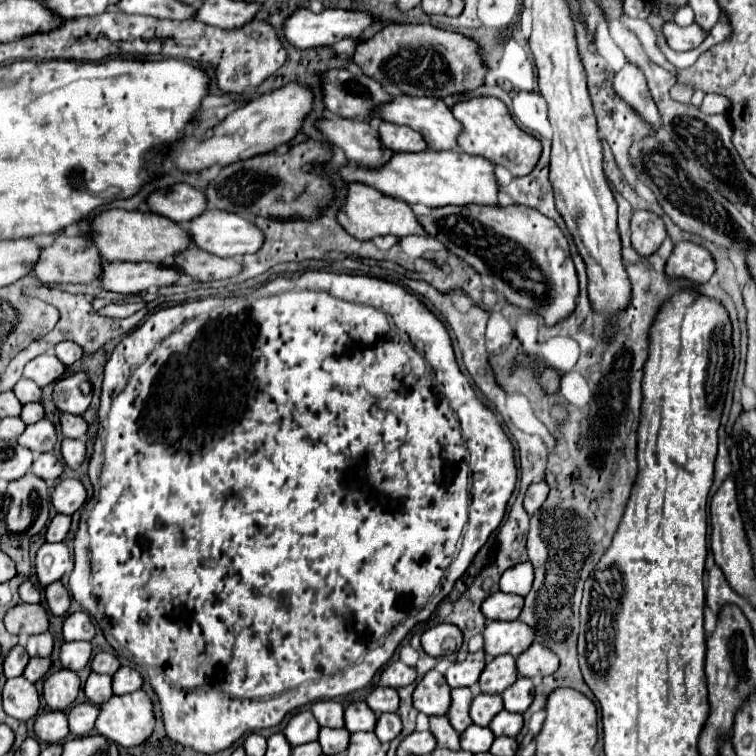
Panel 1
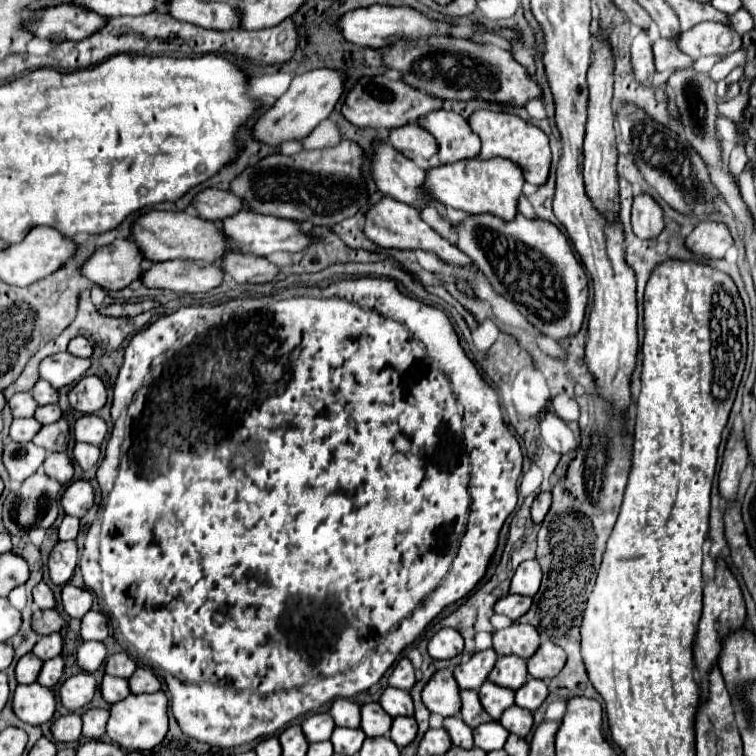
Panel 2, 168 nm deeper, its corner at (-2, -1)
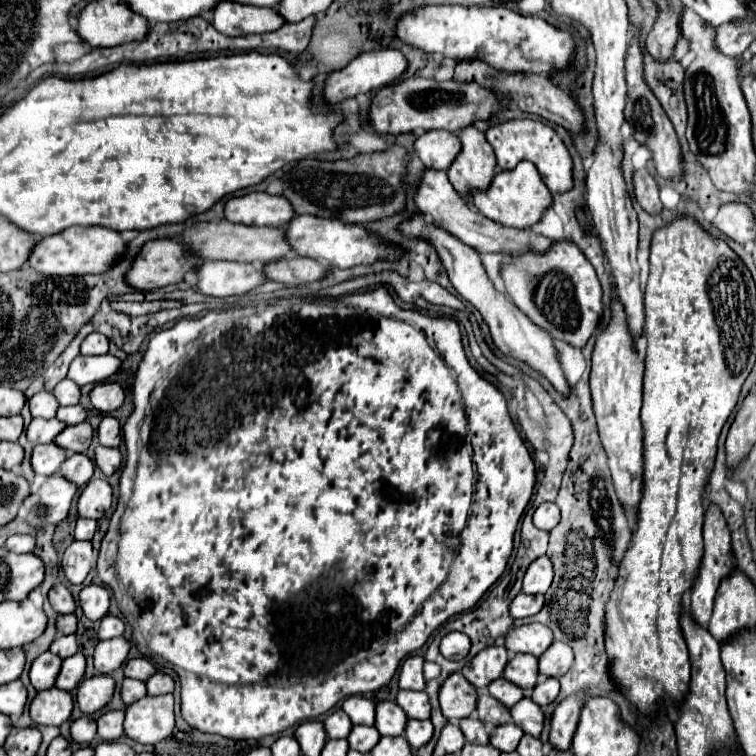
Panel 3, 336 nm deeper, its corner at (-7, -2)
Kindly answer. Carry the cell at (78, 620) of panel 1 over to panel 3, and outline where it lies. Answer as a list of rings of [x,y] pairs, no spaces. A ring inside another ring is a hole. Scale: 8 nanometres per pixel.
[[[105,615],[105,617],[101,619],[101,625],[99,625],[97,635],[99,635],[99,639],[103,641],[103,639],[113,639],[113,637],[123,635],[123,631],[125,631],[125,623],[123,623],[119,617],[115,617],[115,615]]]

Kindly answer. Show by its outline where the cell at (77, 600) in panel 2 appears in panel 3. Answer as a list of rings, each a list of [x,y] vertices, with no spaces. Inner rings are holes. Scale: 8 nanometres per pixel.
[[[87,585],[79,593],[79,605],[83,609],[83,615],[91,621],[97,621],[103,615],[107,615],[109,601],[111,601],[111,595],[101,585]]]

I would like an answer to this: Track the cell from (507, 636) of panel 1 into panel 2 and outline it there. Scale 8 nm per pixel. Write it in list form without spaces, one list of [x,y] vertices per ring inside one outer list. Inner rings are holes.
[[[510,624],[504,630],[494,632],[494,650],[504,654],[516,654],[520,658],[530,658],[540,646],[540,634],[530,624]]]

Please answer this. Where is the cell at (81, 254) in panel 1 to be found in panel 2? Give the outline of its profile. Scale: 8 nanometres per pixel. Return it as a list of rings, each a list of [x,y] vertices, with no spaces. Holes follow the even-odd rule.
[[[116,240],[110,246],[96,250],[96,254],[82,266],[86,278],[104,290],[122,290],[140,280],[144,256],[134,240]]]

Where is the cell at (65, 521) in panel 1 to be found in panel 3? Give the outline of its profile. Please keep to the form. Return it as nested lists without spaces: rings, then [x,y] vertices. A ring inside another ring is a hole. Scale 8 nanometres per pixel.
[[[77,519],[77,525],[75,525],[75,539],[77,539],[77,541],[91,539],[93,533],[95,533],[95,527],[97,527],[97,523],[95,523],[93,519]]]

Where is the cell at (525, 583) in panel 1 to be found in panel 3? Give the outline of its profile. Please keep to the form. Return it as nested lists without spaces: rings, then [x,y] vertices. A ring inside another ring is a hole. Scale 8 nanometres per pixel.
[[[543,555],[539,559],[535,559],[525,577],[523,577],[523,593],[527,595],[535,595],[535,593],[545,593],[549,589],[553,581],[553,567],[551,567],[551,561]]]

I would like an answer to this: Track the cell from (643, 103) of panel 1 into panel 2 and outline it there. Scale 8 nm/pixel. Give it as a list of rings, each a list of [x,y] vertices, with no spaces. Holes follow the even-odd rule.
[[[640,30],[640,34],[632,42],[632,66],[634,74],[642,84],[652,84],[654,76],[654,56],[652,56],[652,40],[648,30]]]

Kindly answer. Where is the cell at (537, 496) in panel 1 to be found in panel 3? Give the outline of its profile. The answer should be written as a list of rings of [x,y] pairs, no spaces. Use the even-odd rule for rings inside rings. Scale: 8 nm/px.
[[[551,501],[541,503],[533,513],[533,523],[535,523],[537,529],[551,531],[559,523],[559,507]]]

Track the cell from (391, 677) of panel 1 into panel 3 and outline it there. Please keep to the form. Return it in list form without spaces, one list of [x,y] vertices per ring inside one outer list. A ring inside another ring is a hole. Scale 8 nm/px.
[[[409,655],[405,659],[401,673],[399,673],[399,689],[411,689],[411,691],[423,691],[425,689],[423,657],[421,655]]]

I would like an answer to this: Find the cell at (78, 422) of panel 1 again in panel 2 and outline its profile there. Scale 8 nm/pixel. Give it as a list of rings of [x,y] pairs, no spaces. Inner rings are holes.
[[[86,414],[82,416],[76,426],[74,426],[74,436],[78,442],[88,442],[88,444],[102,444],[102,440],[106,438],[108,426],[102,418],[98,418],[96,414]]]

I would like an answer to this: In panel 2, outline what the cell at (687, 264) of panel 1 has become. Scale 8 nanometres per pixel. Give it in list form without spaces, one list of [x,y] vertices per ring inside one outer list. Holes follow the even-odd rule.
[[[718,220],[700,222],[694,232],[686,238],[686,246],[702,256],[722,258],[730,246],[734,246],[734,238],[730,228]]]

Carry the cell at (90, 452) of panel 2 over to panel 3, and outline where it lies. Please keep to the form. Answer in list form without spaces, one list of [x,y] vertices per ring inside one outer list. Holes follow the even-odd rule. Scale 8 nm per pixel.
[[[97,447],[95,453],[93,453],[93,461],[97,465],[97,469],[103,473],[103,475],[113,475],[117,471],[117,467],[121,465],[121,453],[119,449],[111,449],[111,447]]]

